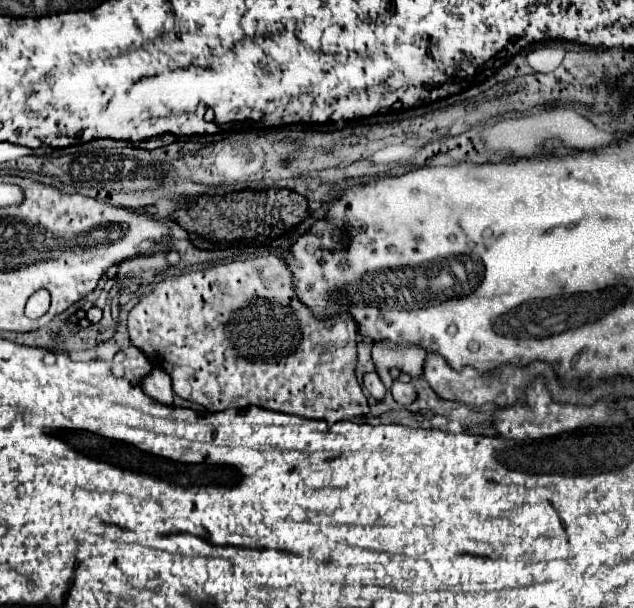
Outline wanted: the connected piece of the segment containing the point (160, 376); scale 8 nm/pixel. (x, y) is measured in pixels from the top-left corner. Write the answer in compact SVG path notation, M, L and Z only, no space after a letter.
M158 367L146 375L146 379L142 379L142 389L146 389L146 393L164 403L164 405L172 405L172 399L174 399L174 391L172 391L172 379L166 371L160 371Z

